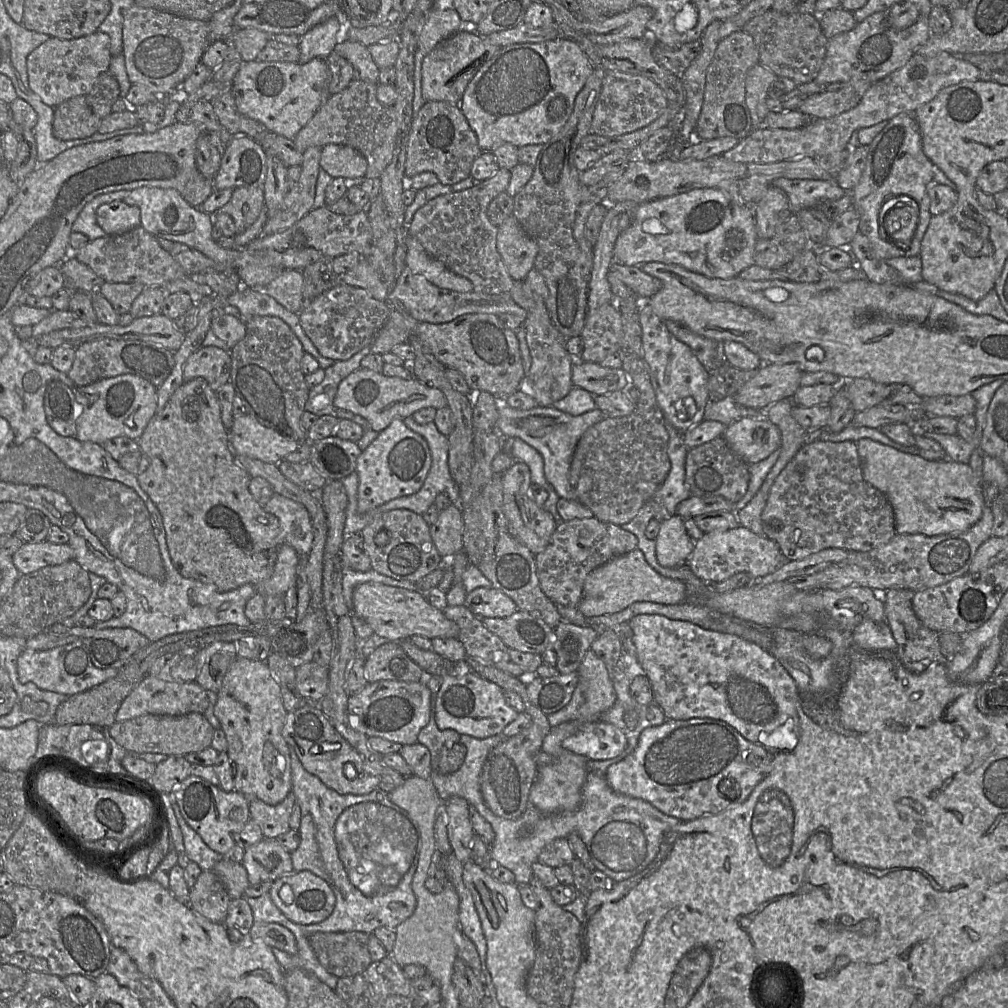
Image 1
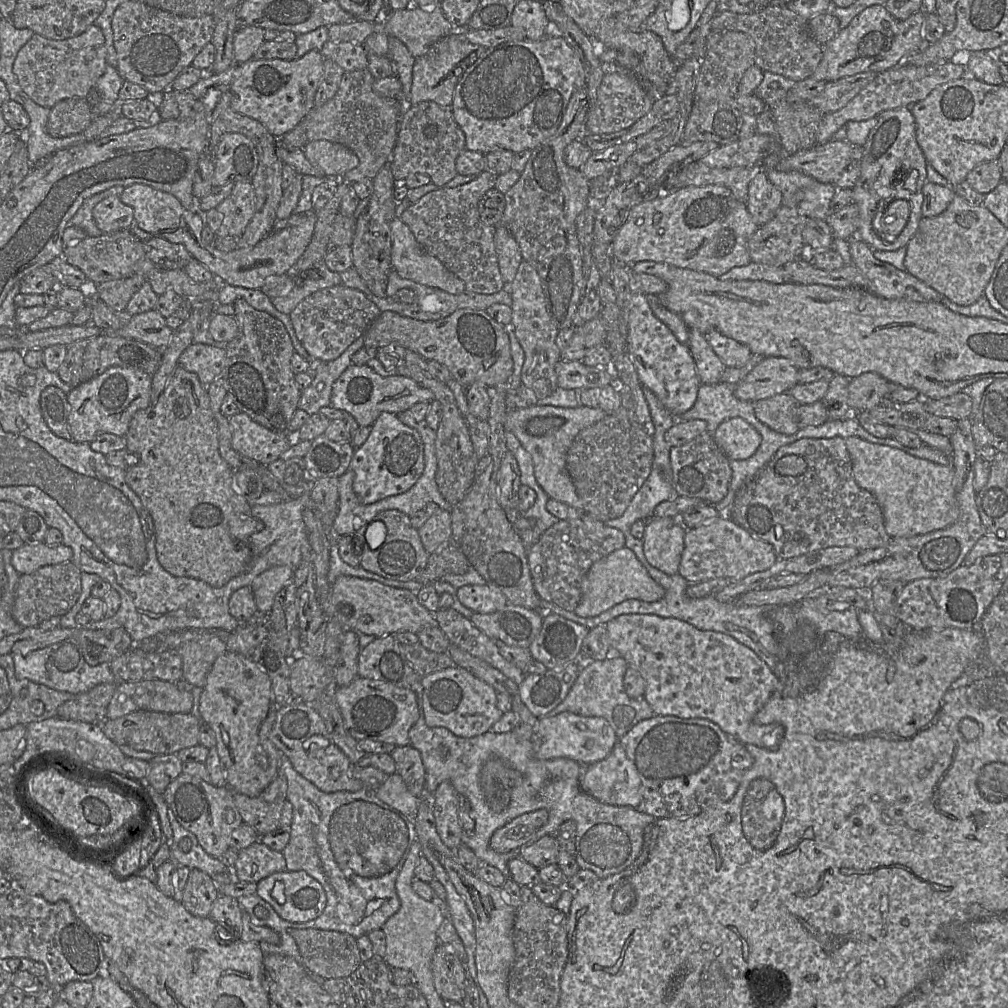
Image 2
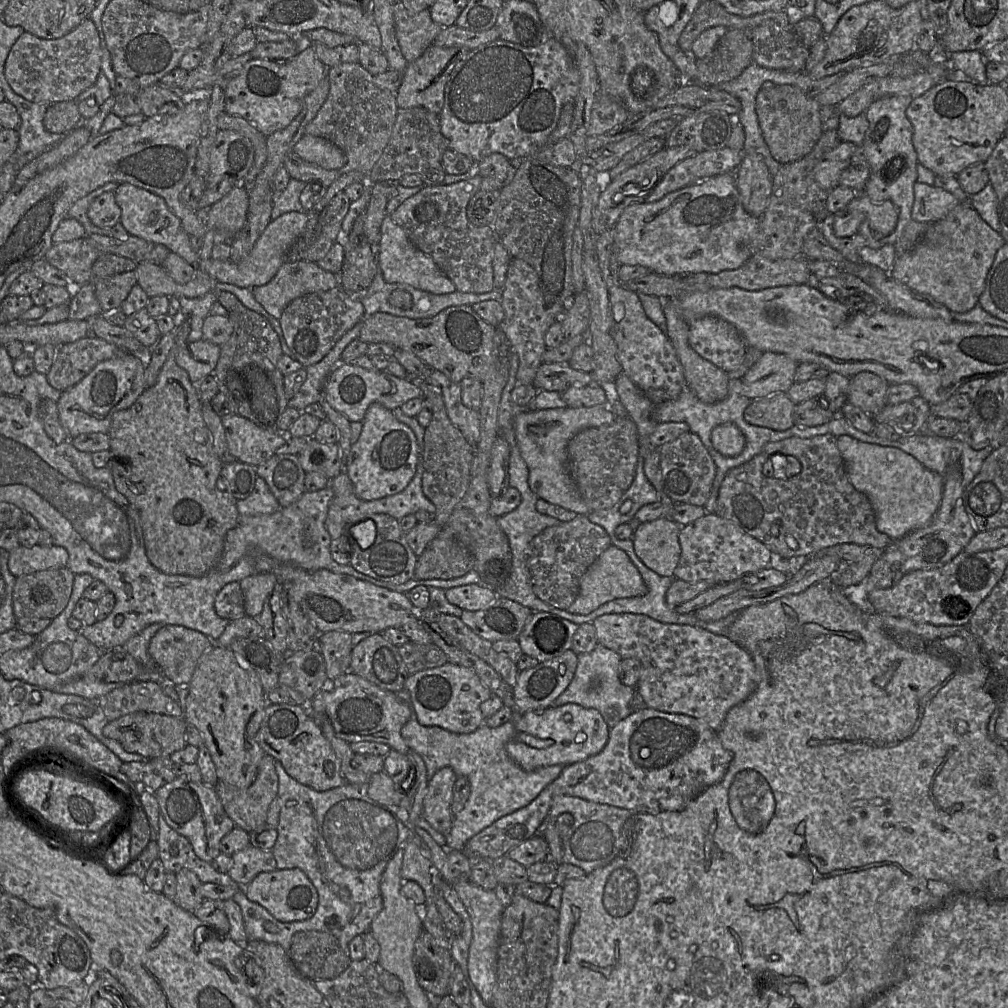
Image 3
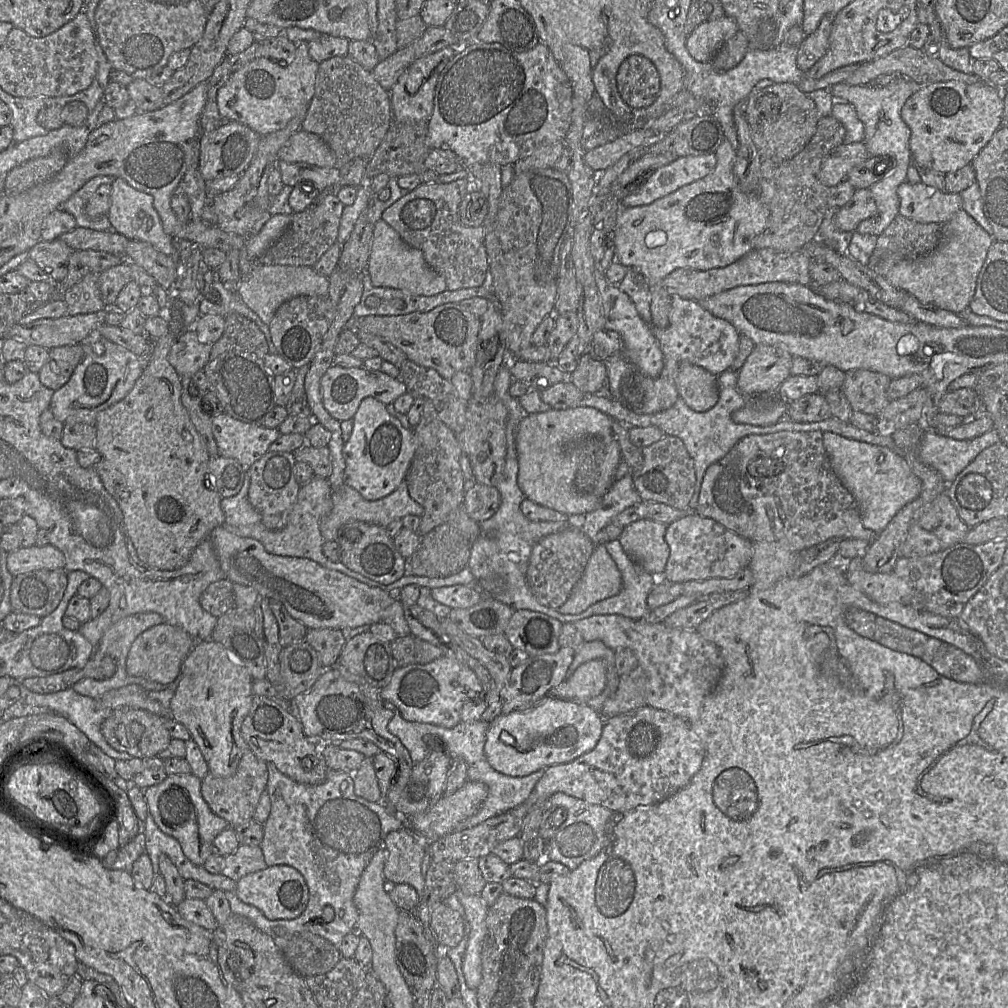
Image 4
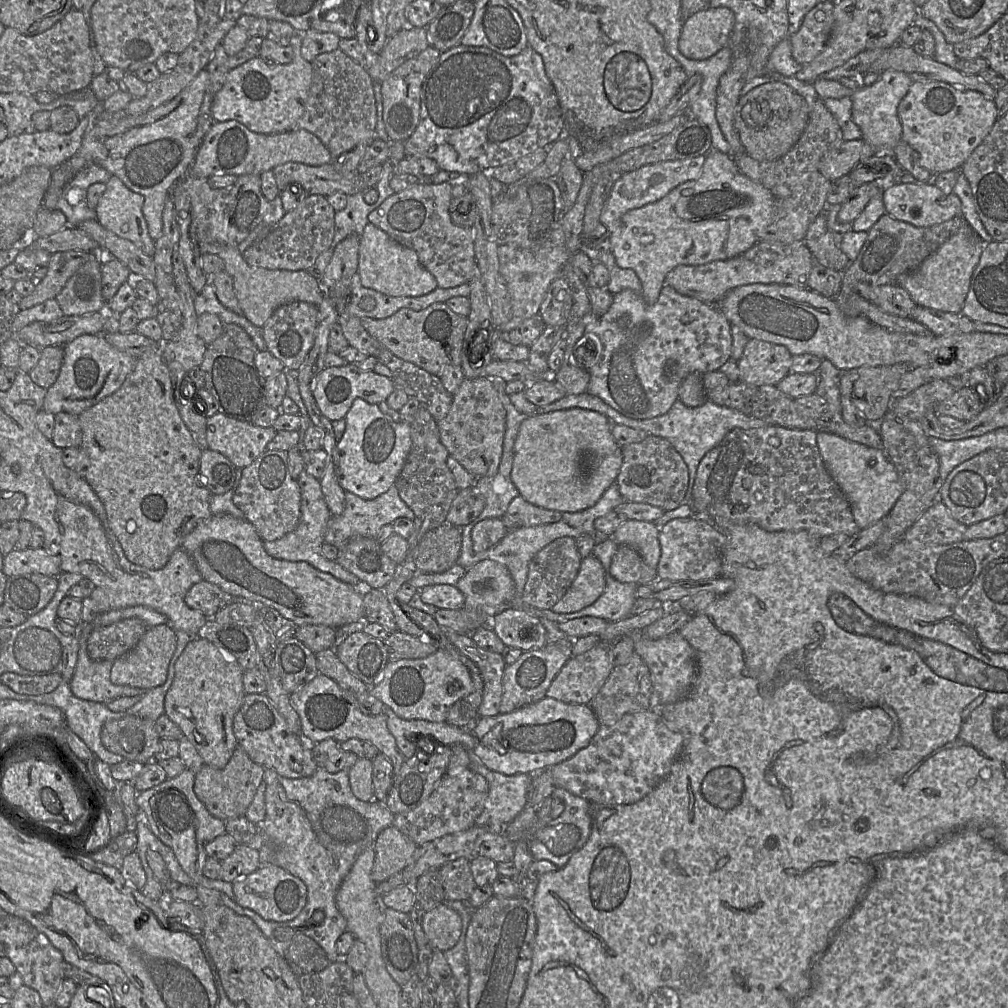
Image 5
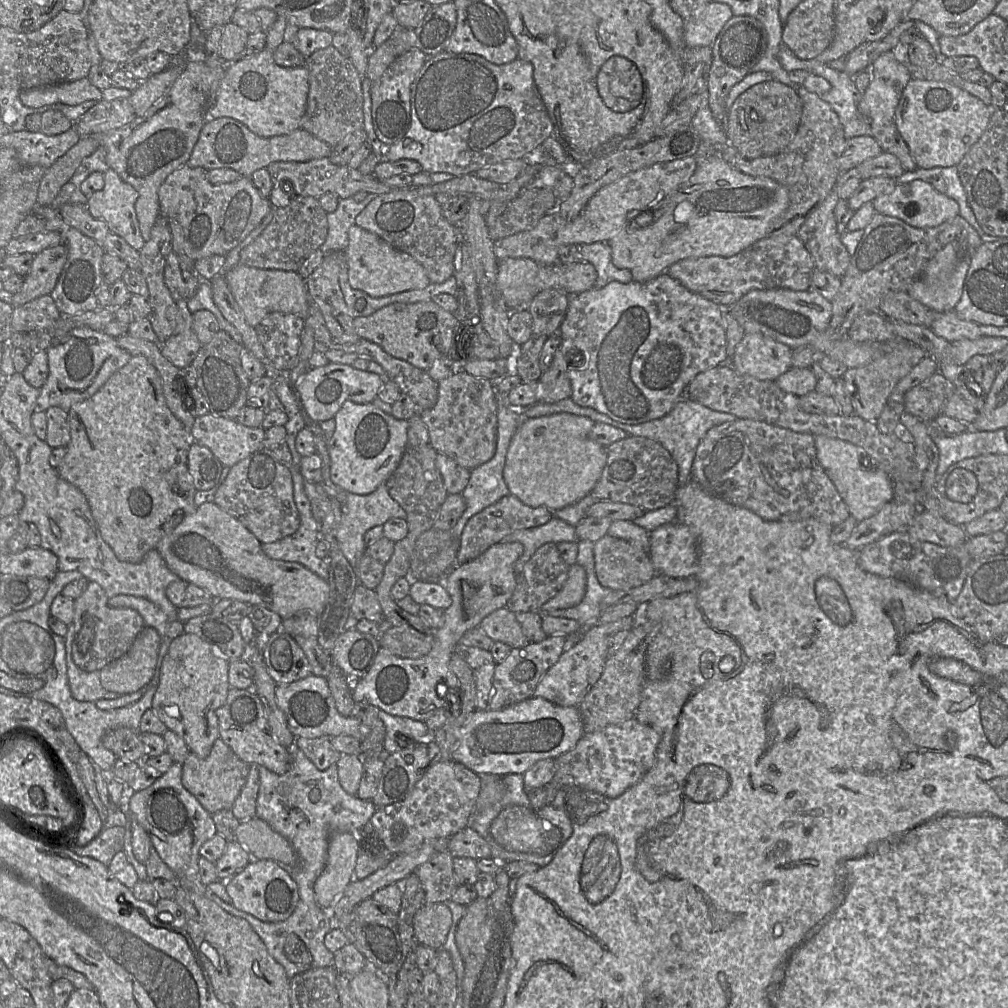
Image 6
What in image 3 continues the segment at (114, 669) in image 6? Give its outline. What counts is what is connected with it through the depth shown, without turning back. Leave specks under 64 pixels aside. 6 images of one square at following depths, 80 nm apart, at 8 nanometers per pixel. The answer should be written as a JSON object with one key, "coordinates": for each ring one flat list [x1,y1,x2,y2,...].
{"coordinates":[[162,625,150,640,148,652,160,671,179,687,186,687,201,656,215,641,182,625]]}

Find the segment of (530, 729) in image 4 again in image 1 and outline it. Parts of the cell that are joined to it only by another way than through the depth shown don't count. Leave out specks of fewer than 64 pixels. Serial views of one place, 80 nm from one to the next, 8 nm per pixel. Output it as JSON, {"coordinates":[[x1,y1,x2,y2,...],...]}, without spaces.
{"coordinates":[[604,720,585,724,581,730,562,742,562,746,573,753,600,761,620,756,627,745,625,734]]}

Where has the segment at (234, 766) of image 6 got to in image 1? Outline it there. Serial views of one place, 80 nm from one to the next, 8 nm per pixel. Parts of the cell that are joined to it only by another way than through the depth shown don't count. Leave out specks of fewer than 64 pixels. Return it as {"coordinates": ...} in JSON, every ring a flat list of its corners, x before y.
{"coordinates":[[292,790,276,805,267,804,259,799,249,800,251,820,260,826,264,839,276,839,290,830,289,818,296,804]]}

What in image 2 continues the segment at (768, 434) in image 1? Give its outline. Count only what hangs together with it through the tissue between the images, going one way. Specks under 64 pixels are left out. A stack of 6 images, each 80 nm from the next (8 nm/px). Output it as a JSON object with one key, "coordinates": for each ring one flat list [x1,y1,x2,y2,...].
{"coordinates":[[732,418,721,423,714,432,719,449,730,460,751,457,761,444,759,432,743,418]]}

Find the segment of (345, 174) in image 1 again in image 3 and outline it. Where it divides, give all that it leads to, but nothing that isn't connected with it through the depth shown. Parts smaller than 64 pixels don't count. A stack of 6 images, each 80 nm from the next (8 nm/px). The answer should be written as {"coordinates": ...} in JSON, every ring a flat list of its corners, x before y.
{"coordinates":[[305,133,292,151,307,162,327,170,339,170,347,162,345,153,329,140]]}

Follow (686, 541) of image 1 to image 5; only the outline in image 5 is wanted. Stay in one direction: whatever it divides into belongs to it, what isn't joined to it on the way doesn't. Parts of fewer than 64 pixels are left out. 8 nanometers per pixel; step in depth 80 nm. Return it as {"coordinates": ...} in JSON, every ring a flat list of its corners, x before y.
{"coordinates":[[626,520,613,532,611,538,619,545,634,548,649,567,657,569,661,556,660,528,653,522]]}

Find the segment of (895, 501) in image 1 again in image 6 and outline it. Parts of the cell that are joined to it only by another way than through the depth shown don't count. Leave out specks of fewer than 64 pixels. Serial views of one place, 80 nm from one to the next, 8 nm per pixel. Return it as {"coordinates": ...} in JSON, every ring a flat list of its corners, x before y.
{"coordinates":[[825,435,813,437,818,463,835,486,851,517,857,522,872,517,886,503,893,500,894,490,891,479,883,470,871,465,871,460,863,448]]}

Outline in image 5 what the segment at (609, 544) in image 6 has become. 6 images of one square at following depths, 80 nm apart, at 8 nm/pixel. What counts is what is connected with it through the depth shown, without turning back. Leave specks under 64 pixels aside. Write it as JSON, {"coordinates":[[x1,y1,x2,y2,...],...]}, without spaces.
{"coordinates":[[619,545,607,574,619,582,646,585,659,579,657,570,649,567,640,554,628,545]]}

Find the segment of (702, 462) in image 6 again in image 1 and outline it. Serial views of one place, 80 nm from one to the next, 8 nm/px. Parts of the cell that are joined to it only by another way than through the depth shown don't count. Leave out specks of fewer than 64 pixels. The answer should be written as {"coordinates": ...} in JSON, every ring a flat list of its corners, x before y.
{"coordinates":[[853,441,805,443,771,485,761,521,765,537,778,544,787,560,831,547,869,551,896,533,893,508,883,493,864,480]]}

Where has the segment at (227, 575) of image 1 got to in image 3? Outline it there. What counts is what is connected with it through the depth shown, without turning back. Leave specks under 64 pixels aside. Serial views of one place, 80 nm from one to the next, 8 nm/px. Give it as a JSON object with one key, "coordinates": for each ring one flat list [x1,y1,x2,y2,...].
{"coordinates":[[172,349,156,382,145,388,127,409,113,414,109,436,112,458,107,464,116,490,140,515,145,553,151,564,165,574,201,576,218,561,227,532,238,524,237,499,218,488,223,463,216,457,211,435,201,412,198,388,175,362,178,349]]}

